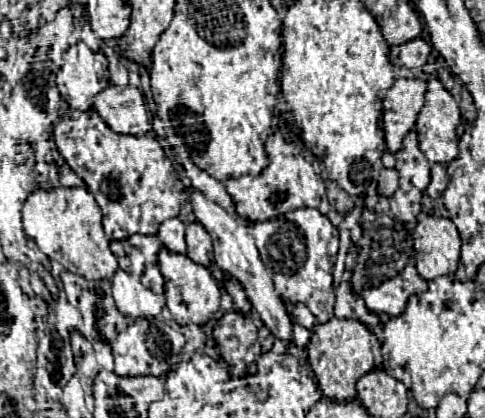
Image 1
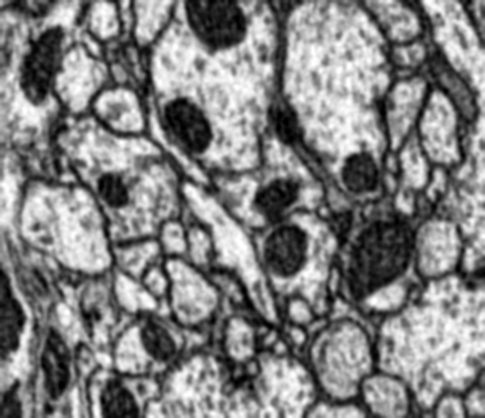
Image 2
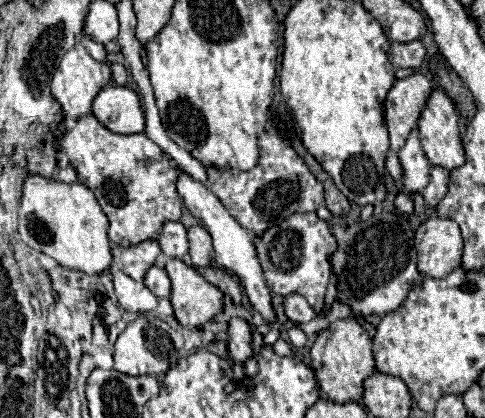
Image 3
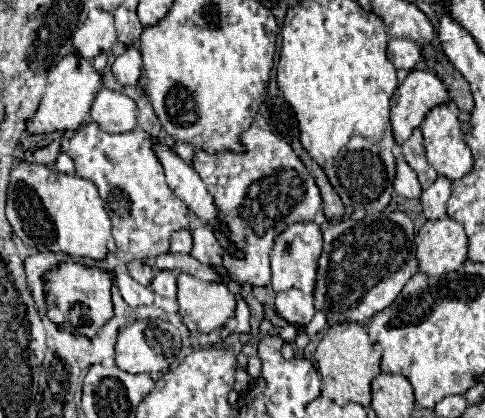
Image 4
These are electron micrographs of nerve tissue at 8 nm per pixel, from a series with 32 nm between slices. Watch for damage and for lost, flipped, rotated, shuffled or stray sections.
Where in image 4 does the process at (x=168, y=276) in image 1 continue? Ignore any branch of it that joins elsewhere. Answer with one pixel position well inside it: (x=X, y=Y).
(x=205, y=306)

